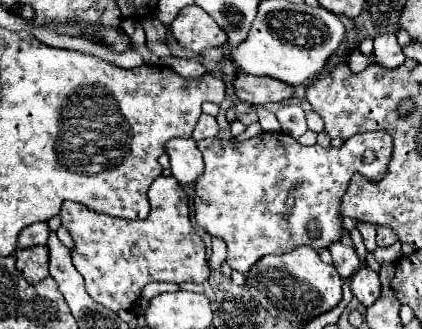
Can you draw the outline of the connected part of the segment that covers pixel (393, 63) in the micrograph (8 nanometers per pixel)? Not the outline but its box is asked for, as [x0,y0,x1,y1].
[374,32,406,68]

